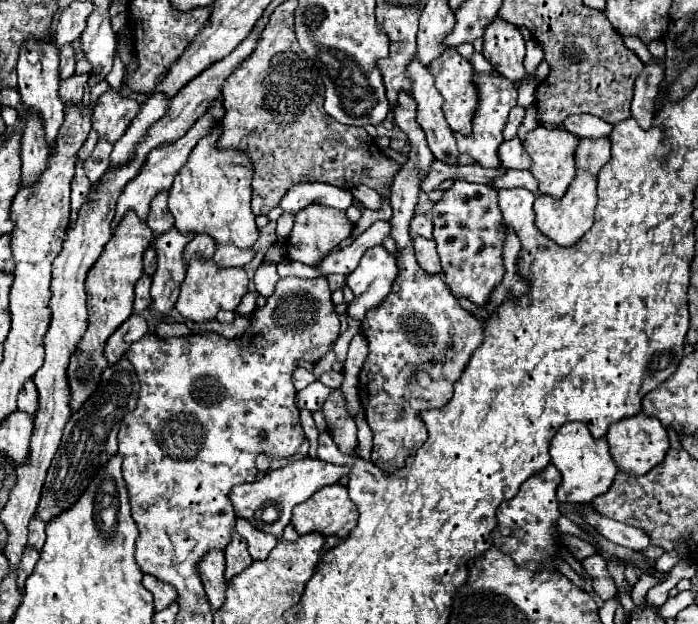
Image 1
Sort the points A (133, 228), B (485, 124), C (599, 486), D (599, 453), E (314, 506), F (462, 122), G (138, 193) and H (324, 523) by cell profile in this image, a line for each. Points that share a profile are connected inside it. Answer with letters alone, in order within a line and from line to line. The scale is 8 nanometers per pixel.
A
B
C D
E H
F
G

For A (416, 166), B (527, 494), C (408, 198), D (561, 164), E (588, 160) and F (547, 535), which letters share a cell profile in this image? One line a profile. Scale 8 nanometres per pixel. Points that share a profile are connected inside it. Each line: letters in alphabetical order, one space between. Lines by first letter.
A C
B F
D
E

